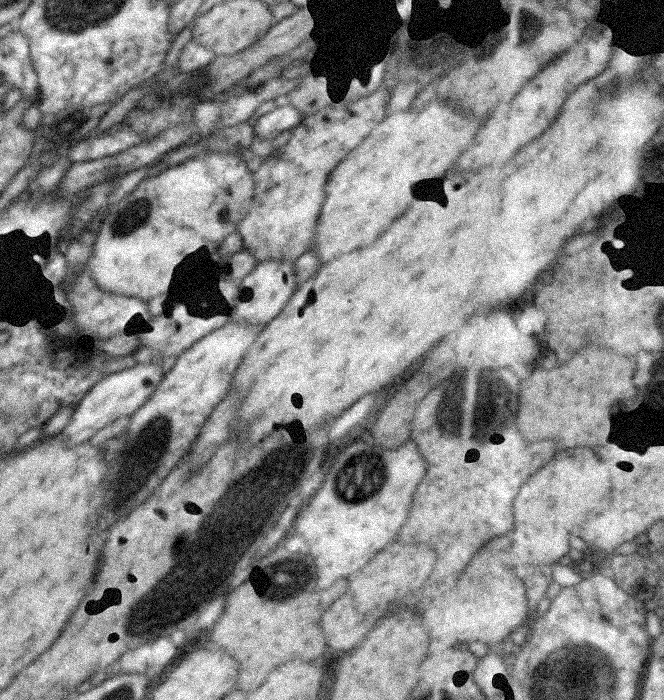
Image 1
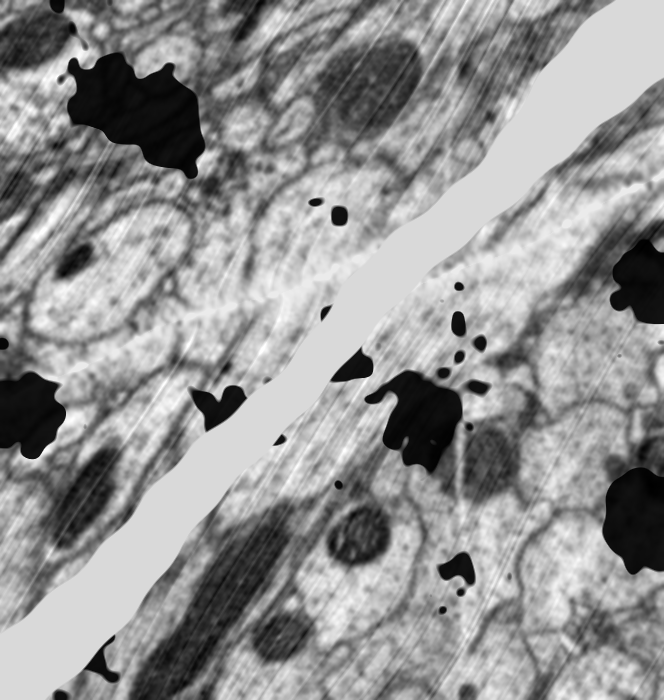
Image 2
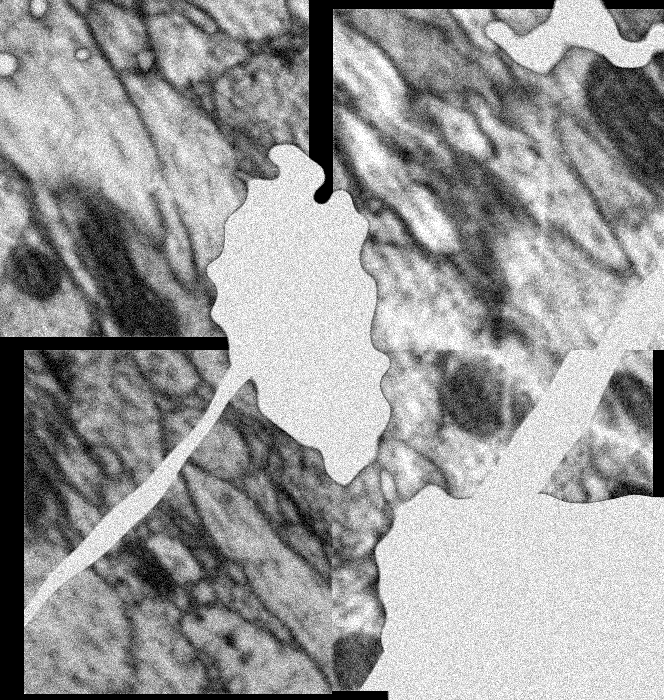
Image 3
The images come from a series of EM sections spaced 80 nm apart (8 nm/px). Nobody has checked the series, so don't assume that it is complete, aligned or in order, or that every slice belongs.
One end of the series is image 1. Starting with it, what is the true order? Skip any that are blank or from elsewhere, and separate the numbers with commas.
1, 2, 3

